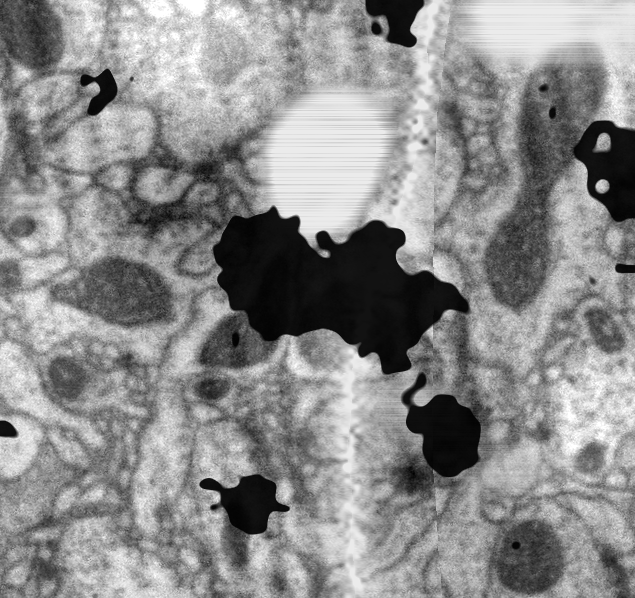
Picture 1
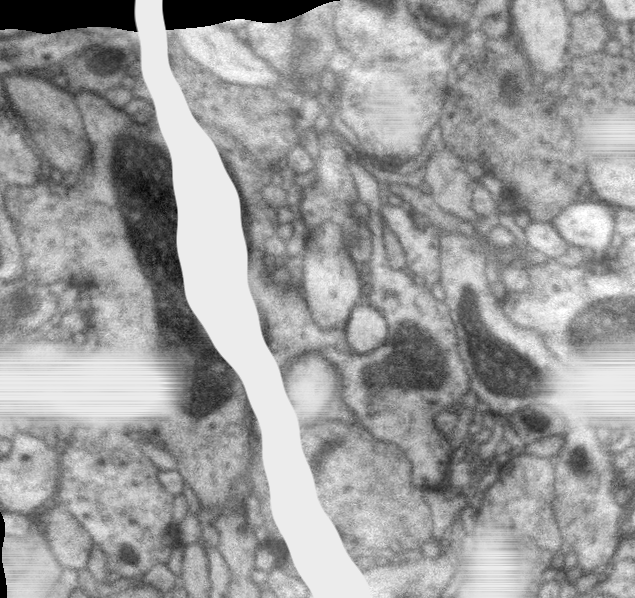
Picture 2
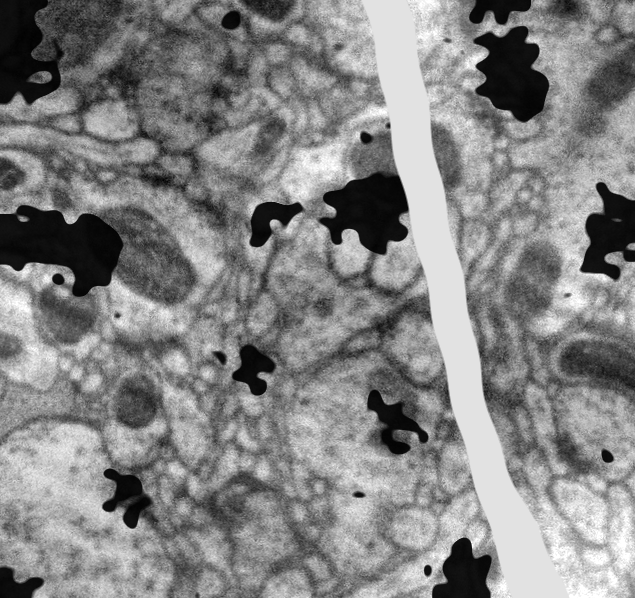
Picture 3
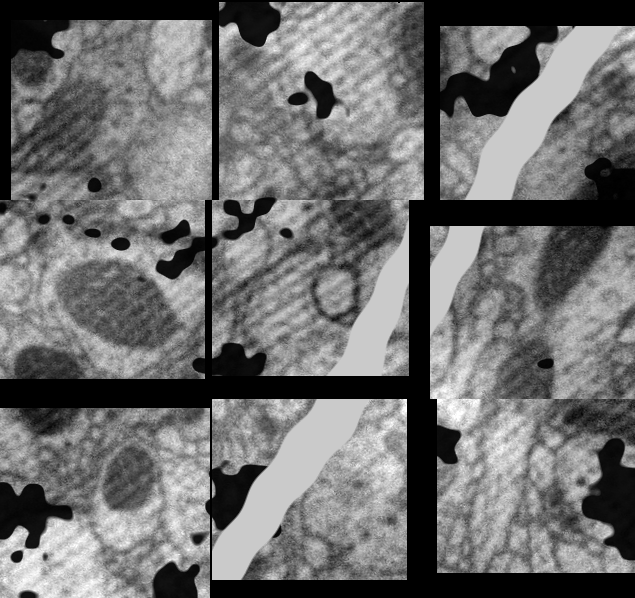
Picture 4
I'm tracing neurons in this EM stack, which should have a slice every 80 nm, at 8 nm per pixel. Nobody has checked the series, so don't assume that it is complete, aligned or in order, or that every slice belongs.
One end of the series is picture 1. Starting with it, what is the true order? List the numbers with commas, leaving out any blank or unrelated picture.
1, 2, 4, 3

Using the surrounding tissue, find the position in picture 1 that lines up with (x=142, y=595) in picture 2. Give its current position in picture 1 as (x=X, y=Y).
(x=577, y=496)

